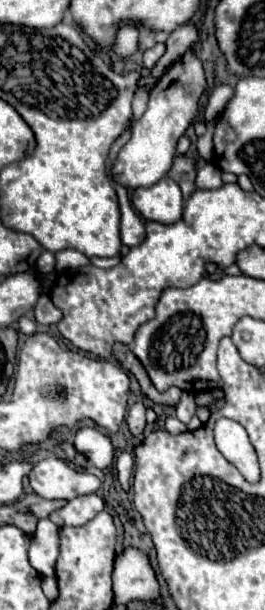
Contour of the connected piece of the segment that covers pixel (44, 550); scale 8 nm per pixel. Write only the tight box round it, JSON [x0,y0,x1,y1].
[29,518,59,576]

